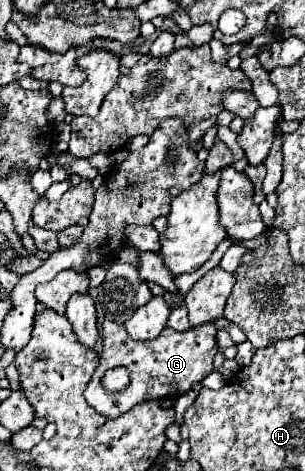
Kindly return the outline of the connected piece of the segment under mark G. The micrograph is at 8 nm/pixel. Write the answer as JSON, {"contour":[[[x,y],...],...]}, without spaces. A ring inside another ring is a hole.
{"contour":[[[104,321],[102,339],[104,339],[104,351],[100,353],[100,365],[96,373],[92,375],[92,381],[88,383],[88,389],[84,391],[86,401],[104,417],[120,417],[128,413],[134,405],[148,401],[148,399],[176,399],[190,391],[190,387],[198,381],[202,381],[206,375],[214,371],[214,355],[218,351],[216,345],[216,325],[206,323],[200,327],[192,327],[188,331],[174,331],[164,329],[160,337],[152,341],[134,341],[126,333],[124,325],[114,321]],[[114,367],[126,367],[130,373],[130,385],[122,391],[110,393],[102,387],[102,377],[108,369]]]}

